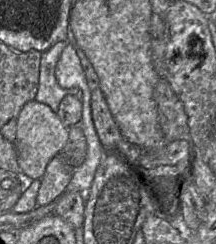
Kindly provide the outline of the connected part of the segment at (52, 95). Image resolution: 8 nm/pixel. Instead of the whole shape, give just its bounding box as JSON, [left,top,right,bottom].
[35,42,82,112]

